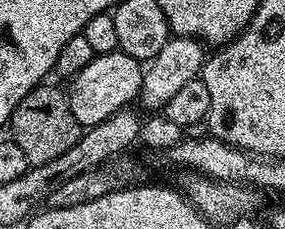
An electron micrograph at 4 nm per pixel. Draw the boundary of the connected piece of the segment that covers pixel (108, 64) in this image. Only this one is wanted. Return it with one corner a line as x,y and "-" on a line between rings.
118,50
95,55
85,70
70,77
71,88
66,89
66,94
69,110
73,110
73,118
77,118
84,129
95,128
117,110
128,107
138,97
143,70
144,65
140,61

